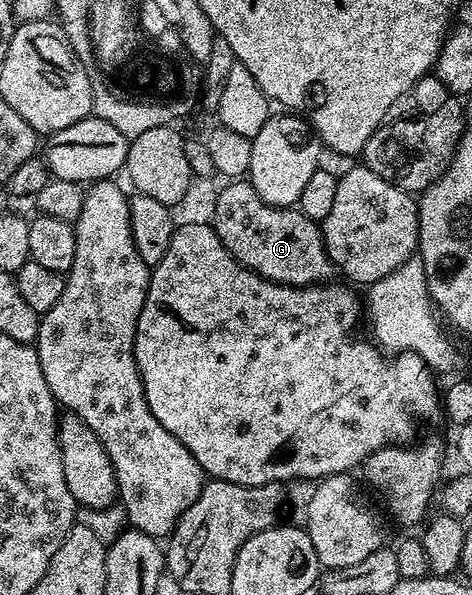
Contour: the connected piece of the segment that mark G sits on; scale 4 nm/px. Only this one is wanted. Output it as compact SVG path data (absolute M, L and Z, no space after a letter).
M229 180L224 183L225 187L217 194L217 203L213 206L213 218L211 217L211 225L213 231L219 236L219 240L227 248L227 252L231 252L231 256L242 266L246 266L248 270L255 271L259 276L263 276L272 282L278 282L284 286L319 286L330 281L329 278L335 274L335 267L333 262L329 259L329 254L325 250L325 242L321 239L321 228L318 223L313 222L307 216L303 216L301 211L296 208L287 206L272 206L264 202L259 196L259 192L255 192L253 185L247 180Z

